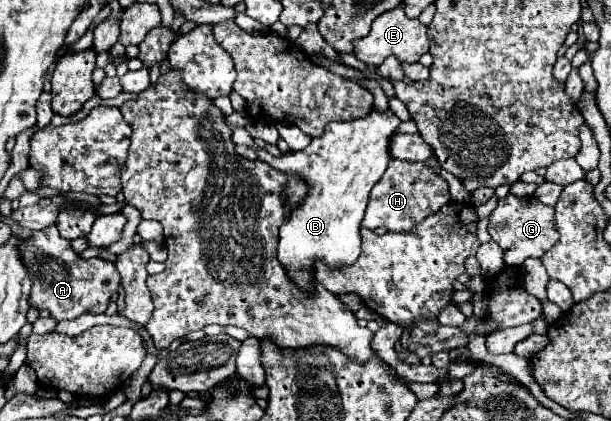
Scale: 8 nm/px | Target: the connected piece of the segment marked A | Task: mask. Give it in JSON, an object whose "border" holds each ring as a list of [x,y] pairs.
{"border":[[[57,226],[31,232],[31,236],[23,238],[23,242],[19,244],[19,252],[23,264],[27,266],[27,272],[33,278],[29,304],[37,310],[49,310],[49,314],[57,322],[75,320],[87,312],[105,312],[111,296],[119,290],[119,272],[115,270],[113,262],[103,258],[83,260],[71,248],[71,240],[61,238]]]}

